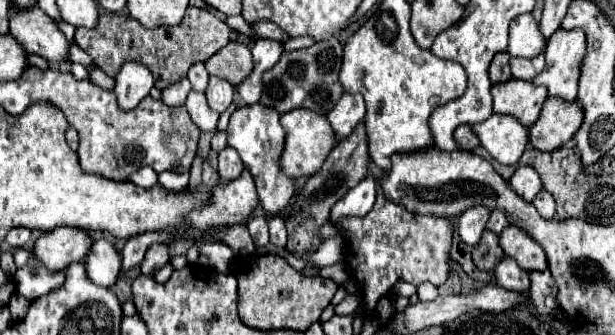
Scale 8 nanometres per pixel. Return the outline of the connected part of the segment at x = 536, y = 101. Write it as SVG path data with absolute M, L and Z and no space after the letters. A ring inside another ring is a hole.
M511 79L501 85L491 85L491 95L493 113L511 115L521 121L521 125L531 127L537 121L541 107L547 99L547 89L535 87L529 81Z

